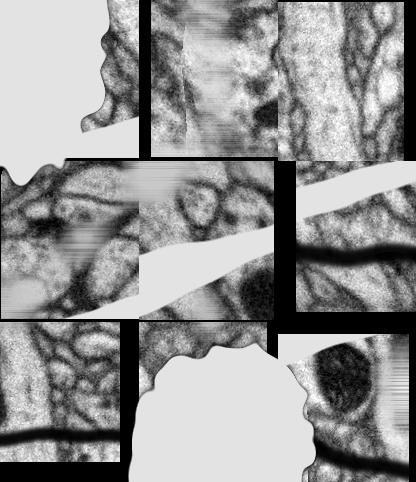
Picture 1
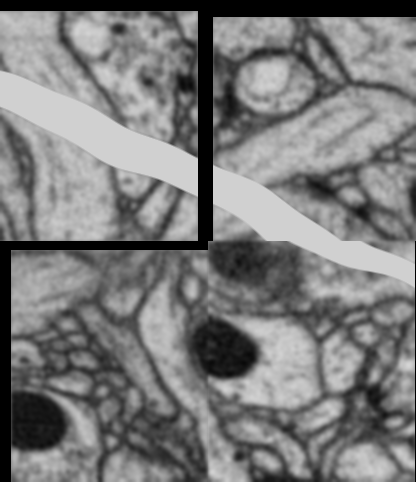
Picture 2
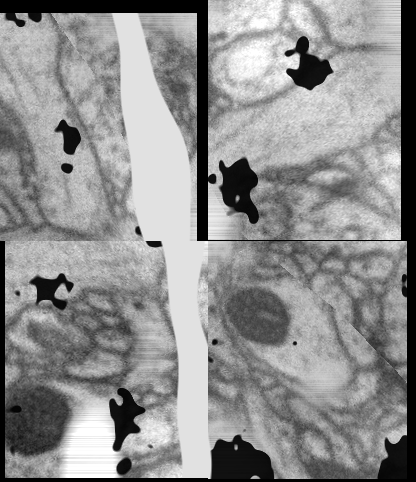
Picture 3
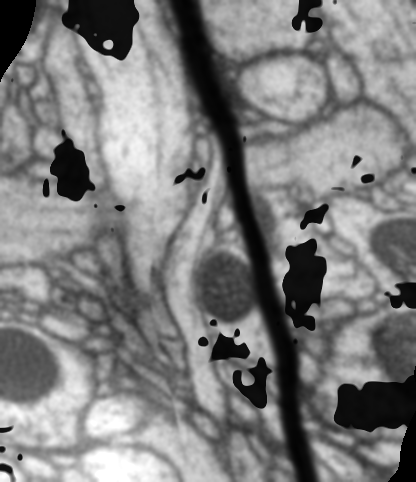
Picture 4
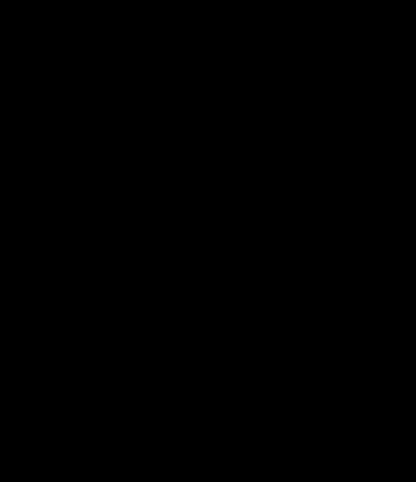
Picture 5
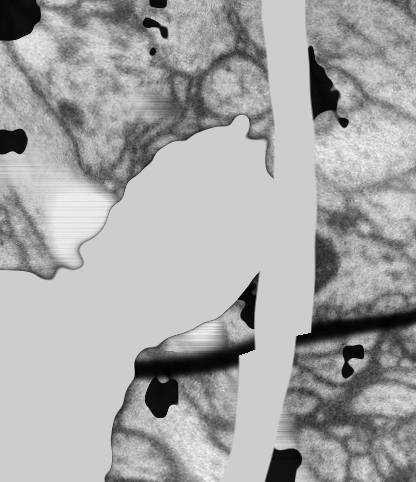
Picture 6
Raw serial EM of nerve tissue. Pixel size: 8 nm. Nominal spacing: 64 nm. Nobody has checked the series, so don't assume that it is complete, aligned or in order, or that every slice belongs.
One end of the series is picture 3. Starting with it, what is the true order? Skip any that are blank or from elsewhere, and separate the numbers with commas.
3, 2, 4, 6, 1

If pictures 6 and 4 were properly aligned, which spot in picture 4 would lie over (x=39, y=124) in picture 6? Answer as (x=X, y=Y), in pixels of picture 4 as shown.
(x=149, y=46)

